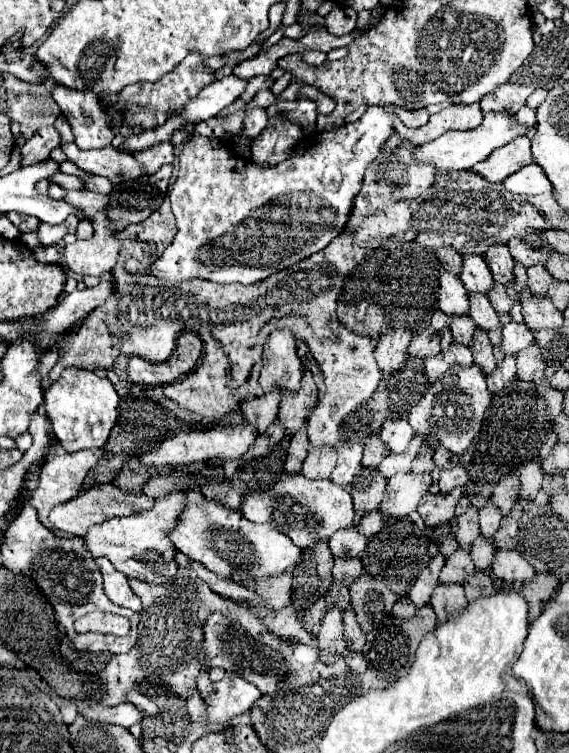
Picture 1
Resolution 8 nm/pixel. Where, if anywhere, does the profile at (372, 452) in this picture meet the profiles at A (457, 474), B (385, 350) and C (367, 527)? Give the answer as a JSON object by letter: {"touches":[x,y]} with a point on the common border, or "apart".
{"A":"apart","B":"apart","C":"apart"}

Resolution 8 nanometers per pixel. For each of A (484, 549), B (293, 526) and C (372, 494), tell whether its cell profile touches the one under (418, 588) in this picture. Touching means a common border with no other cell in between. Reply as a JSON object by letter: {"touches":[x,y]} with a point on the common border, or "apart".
{"A":"apart","B":"apart","C":"apart"}

